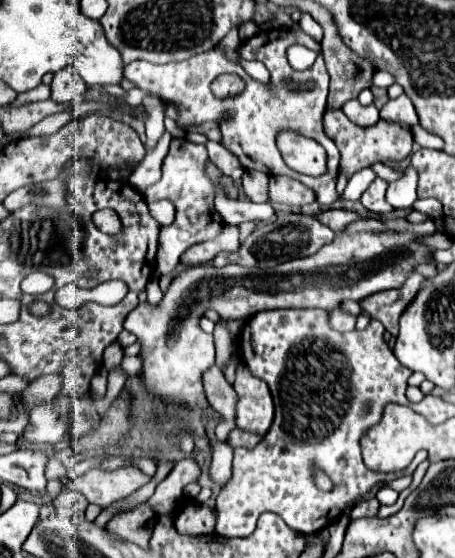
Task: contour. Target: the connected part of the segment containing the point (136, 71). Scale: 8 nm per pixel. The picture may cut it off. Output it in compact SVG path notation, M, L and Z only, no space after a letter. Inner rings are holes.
M292 29L260 31L258 35L254 35L252 39L248 39L240 45L242 59L262 61L266 65L266 69L270 71L268 83L260 83L260 81L252 79L240 65L226 61L226 57L222 57L222 53L216 49L200 53L198 57L192 57L190 61L168 63L168 65L134 61L124 69L124 77L136 89L158 95L164 103L174 105L178 111L178 127L180 129L200 125L206 121L216 121L220 125L220 131L222 131L222 145L240 159L244 169L250 169L250 171L256 169L256 171L264 171L268 175L288 175L292 179L298 179L300 183L304 183L306 187L310 187L316 193L316 201L320 205L332 205L338 199L338 195L336 195L336 169L338 169L340 153L322 129L322 115L326 109L326 95L328 95L328 71L326 71L324 63L320 61L320 57L306 71L292 69L288 63L288 55L286 55L288 47L292 47L292 45L304 45L308 49L318 49L318 45L314 43L312 37L308 37L302 31L292 31ZM222 73L240 75L248 83L244 93L234 97L234 99L216 99L210 91L210 83ZM284 79L292 79L294 83L318 79L318 87L312 91L298 91L296 93L284 85ZM286 129L296 131L304 137L312 137L314 141L318 141L326 149L328 171L324 175L318 175L318 177L302 175L302 173L292 171L284 163L284 159L276 147L276 135L280 131L286 131Z

